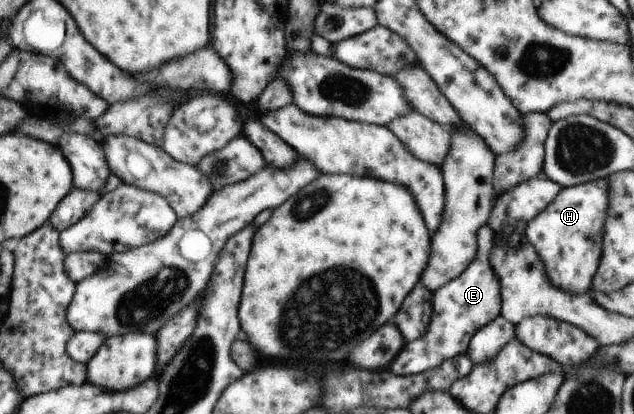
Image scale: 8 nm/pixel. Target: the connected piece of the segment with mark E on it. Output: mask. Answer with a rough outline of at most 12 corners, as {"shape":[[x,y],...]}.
{"shape":[[493,229],[475,259],[432,292],[427,331],[387,368],[419,374],[464,355],[500,316]]}

